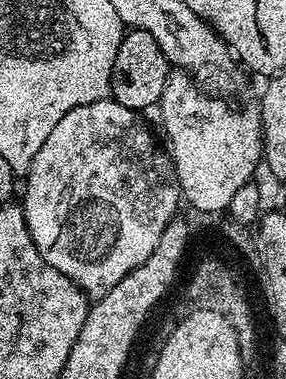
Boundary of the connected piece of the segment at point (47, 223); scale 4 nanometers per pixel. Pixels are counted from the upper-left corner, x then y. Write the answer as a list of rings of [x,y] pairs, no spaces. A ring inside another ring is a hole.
[[[113,99],[72,107],[52,127],[48,139],[44,139],[44,147],[36,151],[24,174],[26,190],[20,204],[36,251],[40,251],[48,267],[56,267],[60,275],[72,279],[90,299],[112,291],[124,275],[152,255],[156,243],[160,243],[160,235],[164,235],[164,227],[175,220],[178,201],[180,205],[174,162],[160,141],[158,146],[153,131],[142,117],[145,116],[139,110],[124,107]]]

